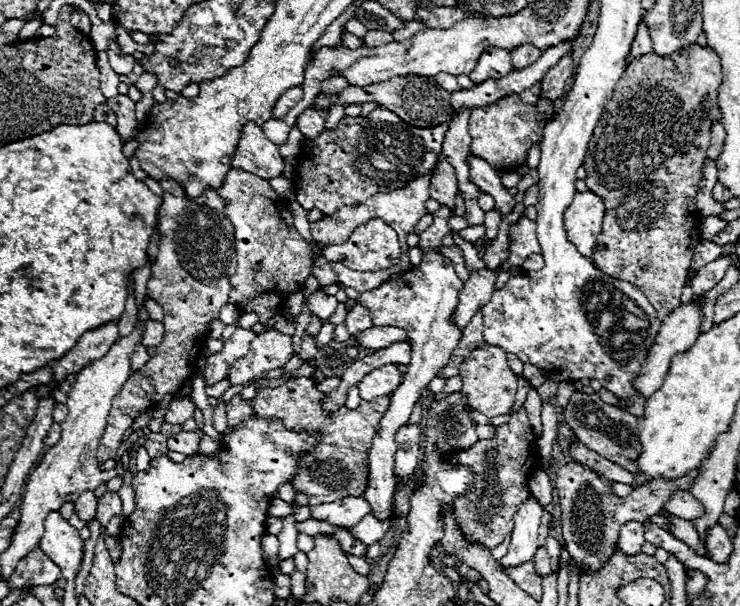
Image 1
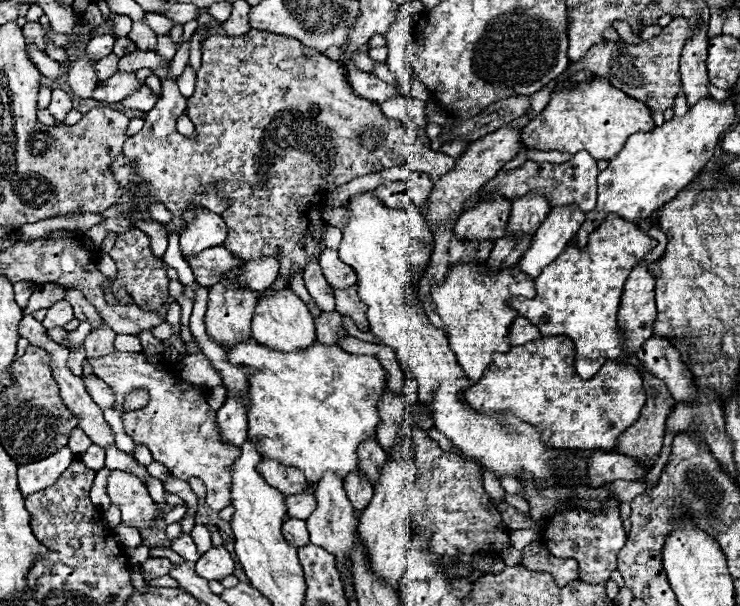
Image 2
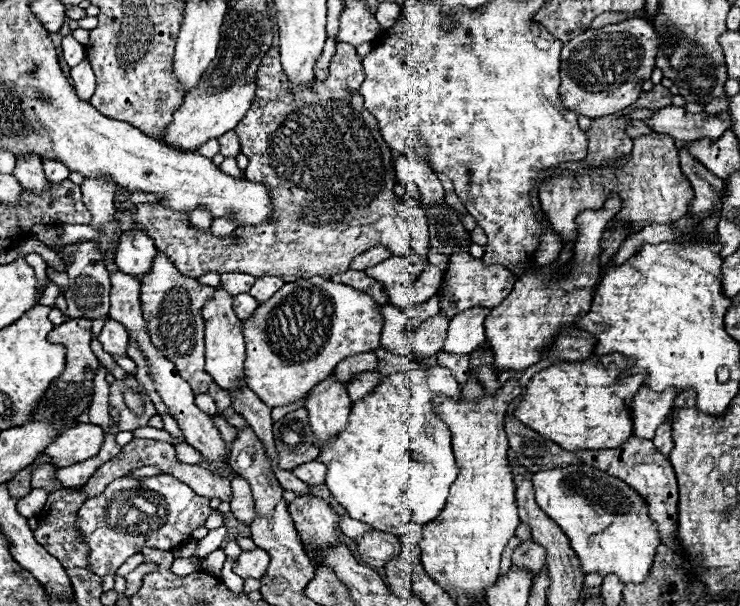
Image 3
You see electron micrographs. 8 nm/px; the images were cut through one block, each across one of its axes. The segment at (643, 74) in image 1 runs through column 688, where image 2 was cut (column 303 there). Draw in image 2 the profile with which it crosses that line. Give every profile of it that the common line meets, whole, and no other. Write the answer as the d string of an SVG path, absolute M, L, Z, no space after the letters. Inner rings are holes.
M250 30L248 34L236 36L236 38L214 34L214 36L208 36L202 42L202 58L200 60L202 60L202 66L198 70L196 90L188 98L188 108L186 108L186 114L192 118L194 128L198 132L198 140L190 140L190 138L178 134L176 128L170 124L170 120L162 120L162 102L158 102L148 112L148 118L146 118L144 128L138 134L126 138L124 156L128 160L134 160L136 172L148 180L150 194L154 194L156 200L160 200L174 214L172 222L164 224L166 230L172 230L172 228L178 228L178 232L184 230L184 220L180 220L180 212L190 206L190 198L194 194L218 194L218 196L224 196L224 198L232 200L230 202L230 208L222 214L222 218L224 218L224 222L228 226L226 248L230 252L234 252L236 256L244 258L244 260L256 260L258 256L274 256L274 258L278 258L278 262L280 262L280 276L278 276L278 280L270 288L272 290L288 288L290 286L288 274L290 274L292 266L304 268L304 264L308 260L318 258L320 252L322 252L322 248L326 248L324 242L322 242L322 238L320 238L324 222L322 222L322 216L320 216L322 204L318 204L322 200L322 196L326 194L326 190L336 188L336 186L344 186L352 178L358 178L358 176L364 176L364 174L374 174L374 172L380 172L384 168L392 168L392 166L402 168L406 164L406 156L404 156L404 150L402 148L404 148L404 136L406 136L406 130L408 128L400 120L382 116L382 112L380 112L380 108L378 108L376 102L368 102L368 100L362 100L362 98L354 98L352 96L352 90L350 90L350 86L346 82L346 70L342 68L340 62L330 60L324 54L320 54L320 52L316 52L312 48L302 46L298 40L288 38L288 36L280 36L280 34L272 34L272 32L264 32L264 30Z

